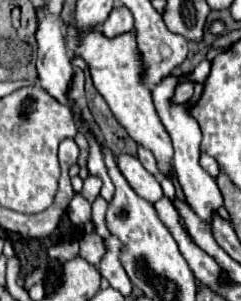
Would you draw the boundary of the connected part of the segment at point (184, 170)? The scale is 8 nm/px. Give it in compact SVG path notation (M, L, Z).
M203 60L201 64L197 64L193 68L191 74L167 74L165 78L161 78L155 88L151 90L153 94L153 102L155 102L155 108L159 112L159 118L161 122L165 124L171 140L173 140L173 148L175 148L175 156L173 156L173 168L175 168L175 176L187 196L187 202L191 206L193 212L197 212L197 216L201 216L203 220L209 220L211 222L211 208L219 208L223 204L223 196L221 196L221 190L215 182L215 178L211 178L199 164L199 142L201 142L201 130L199 130L199 124L197 120L189 114L191 110L191 102L183 102L183 104L175 104L173 102L173 94L175 94L175 88L185 80L205 80L209 76L209 60Z

